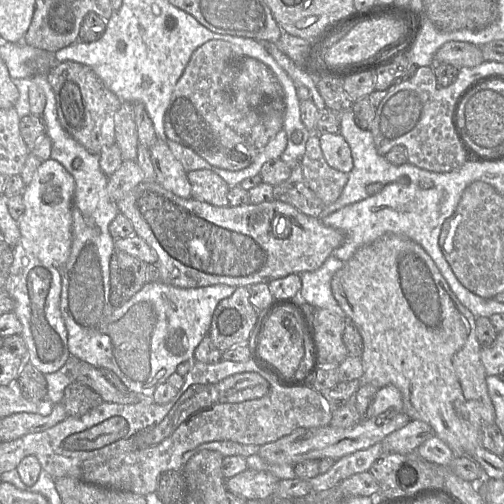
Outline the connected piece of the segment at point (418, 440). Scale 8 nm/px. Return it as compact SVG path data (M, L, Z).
M411 420L403 428L391 433L381 442L387 454L406 455L417 451L417 448L434 434L426 422Z

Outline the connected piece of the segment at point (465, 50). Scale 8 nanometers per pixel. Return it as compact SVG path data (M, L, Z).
M448 42L436 52L434 64L452 65L458 70L471 68L484 62L480 47L467 42Z

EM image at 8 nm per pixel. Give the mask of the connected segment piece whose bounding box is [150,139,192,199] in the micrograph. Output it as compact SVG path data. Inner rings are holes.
M157 139L150 148L156 182L181 198L192 197L187 172L175 158L166 141Z

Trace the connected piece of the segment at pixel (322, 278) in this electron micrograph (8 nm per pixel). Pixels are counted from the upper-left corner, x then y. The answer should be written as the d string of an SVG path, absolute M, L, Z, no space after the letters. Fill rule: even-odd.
M330 256L319 269L299 274L302 286L298 298L314 308L326 309L347 320L331 290L331 279L343 264L341 260Z

